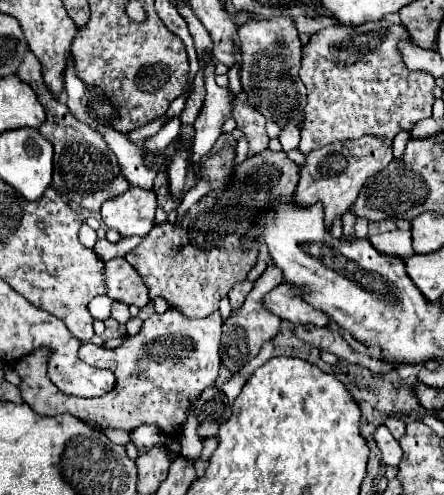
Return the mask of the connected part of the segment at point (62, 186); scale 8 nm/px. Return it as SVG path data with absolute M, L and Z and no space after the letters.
M32 52L24 56L24 60L18 68L18 76L26 84L30 84L30 88L36 92L40 104L46 110L46 122L40 126L40 134L44 134L44 138L48 138L54 146L54 180L52 180L52 186L60 194L64 194L68 200L80 204L82 208L86 208L90 212L98 212L106 200L112 200L112 198L124 194L124 190L128 190L130 184L122 176L114 152L108 148L108 144L104 142L104 138L98 130L84 126L84 122L76 122L76 118L68 110L68 106L62 104L48 90L48 86L42 80L42 66Z

